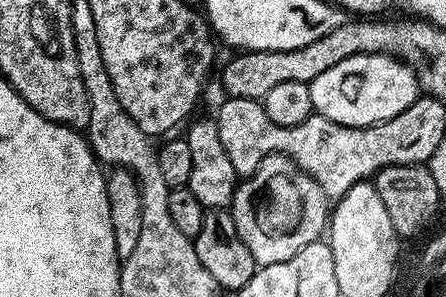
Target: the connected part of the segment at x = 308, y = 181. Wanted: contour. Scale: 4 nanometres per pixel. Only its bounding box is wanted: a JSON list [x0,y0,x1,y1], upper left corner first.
[229,153,329,267]

